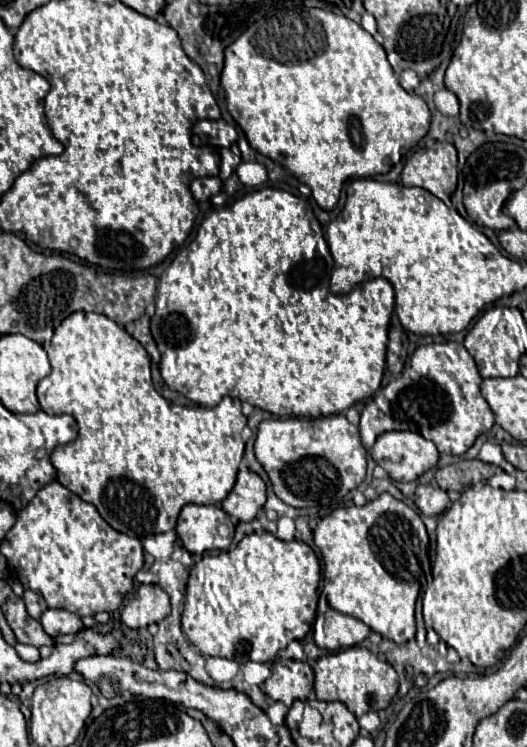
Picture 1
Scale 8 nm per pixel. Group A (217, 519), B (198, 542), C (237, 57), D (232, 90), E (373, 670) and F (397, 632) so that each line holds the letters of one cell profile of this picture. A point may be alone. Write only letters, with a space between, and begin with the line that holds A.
A B
C D
E
F

